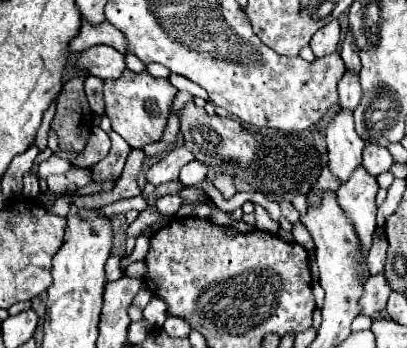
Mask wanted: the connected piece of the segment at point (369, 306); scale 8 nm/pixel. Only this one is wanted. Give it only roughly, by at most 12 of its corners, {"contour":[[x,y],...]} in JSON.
{"contour":[[383,274],[371,276],[359,300],[371,318],[385,310],[391,288]]}

